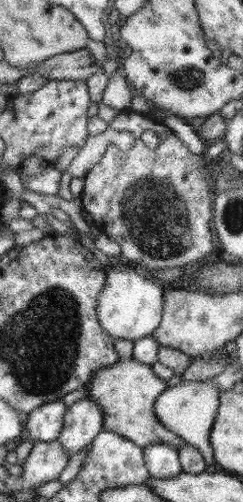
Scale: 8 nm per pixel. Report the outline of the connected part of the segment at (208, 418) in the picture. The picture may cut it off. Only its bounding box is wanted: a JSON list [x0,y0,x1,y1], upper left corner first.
[154,380,220,464]

